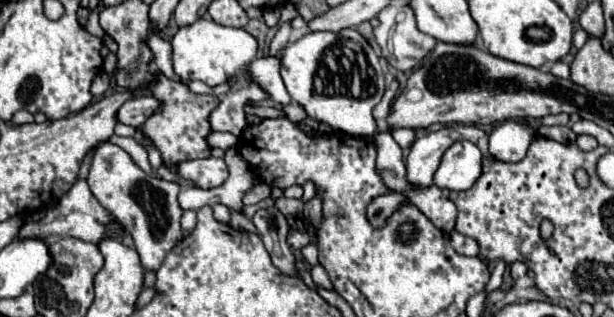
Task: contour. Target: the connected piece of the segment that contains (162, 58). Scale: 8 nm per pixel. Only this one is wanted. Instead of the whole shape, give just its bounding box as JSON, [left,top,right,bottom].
[148,29,180,81]

